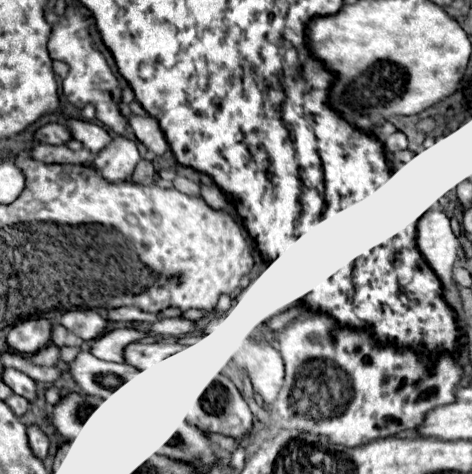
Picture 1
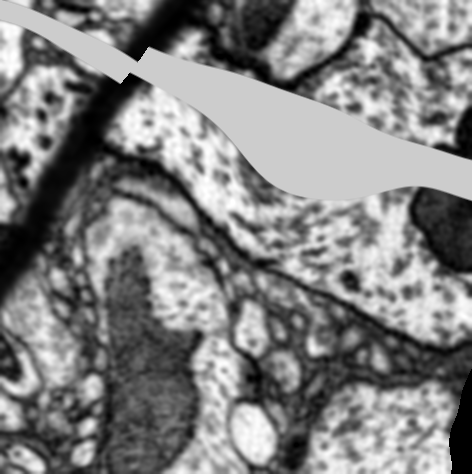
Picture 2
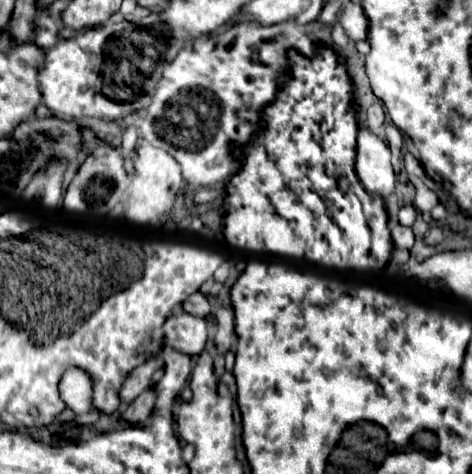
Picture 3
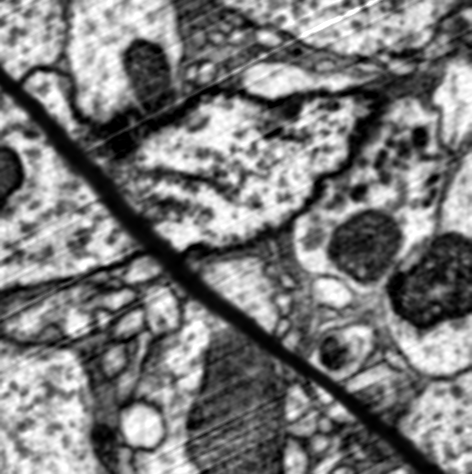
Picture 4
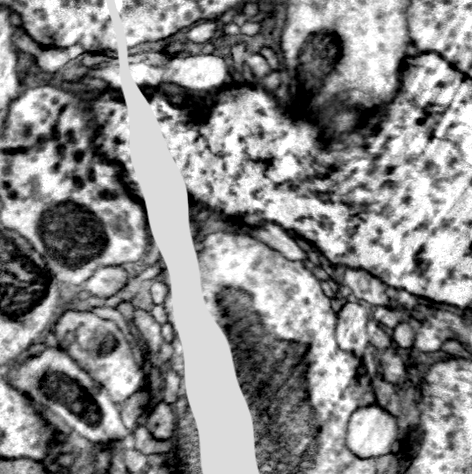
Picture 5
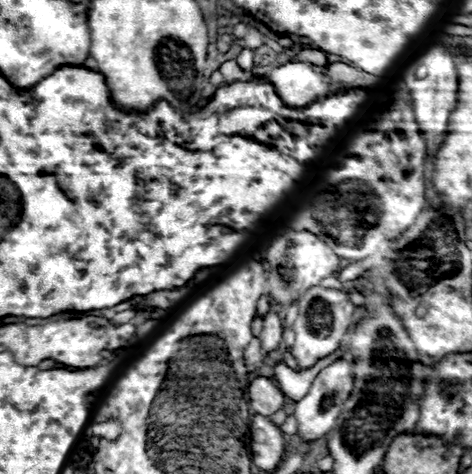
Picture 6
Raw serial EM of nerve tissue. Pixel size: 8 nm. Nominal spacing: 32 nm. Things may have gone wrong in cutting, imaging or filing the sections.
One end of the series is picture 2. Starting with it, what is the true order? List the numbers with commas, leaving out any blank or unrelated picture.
2, 5, 4, 1, 3, 6

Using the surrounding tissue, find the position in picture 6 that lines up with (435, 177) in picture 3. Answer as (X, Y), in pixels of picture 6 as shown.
(268, 23)

